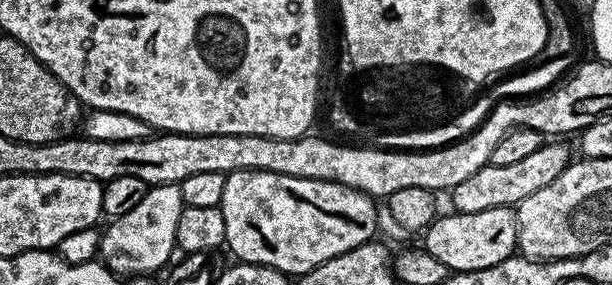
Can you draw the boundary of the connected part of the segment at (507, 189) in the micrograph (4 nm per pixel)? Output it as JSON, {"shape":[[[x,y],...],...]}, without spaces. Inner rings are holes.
{"shape":[[[545,143],[533,151],[533,155],[528,155],[526,159],[520,159],[518,163],[508,163],[505,167],[496,165],[486,165],[481,167],[481,171],[469,175],[462,183],[457,183],[457,187],[449,190],[451,197],[450,208],[456,213],[472,213],[473,211],[489,211],[489,207],[505,207],[510,205],[517,207],[533,191],[541,191],[541,187],[549,187],[561,171],[565,171],[573,154],[559,143]]]}

